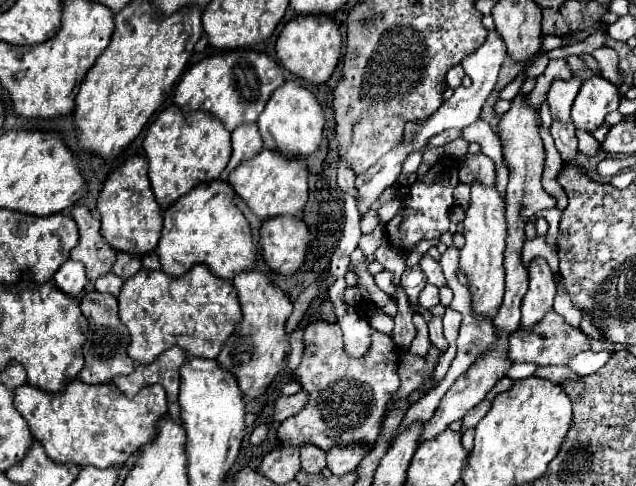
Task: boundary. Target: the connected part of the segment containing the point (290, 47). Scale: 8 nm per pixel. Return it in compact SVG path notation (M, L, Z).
M295 16L291 22L287 22L283 32L279 34L275 50L277 50L279 62L291 74L311 84L325 84L333 76L339 64L341 34L331 16Z

